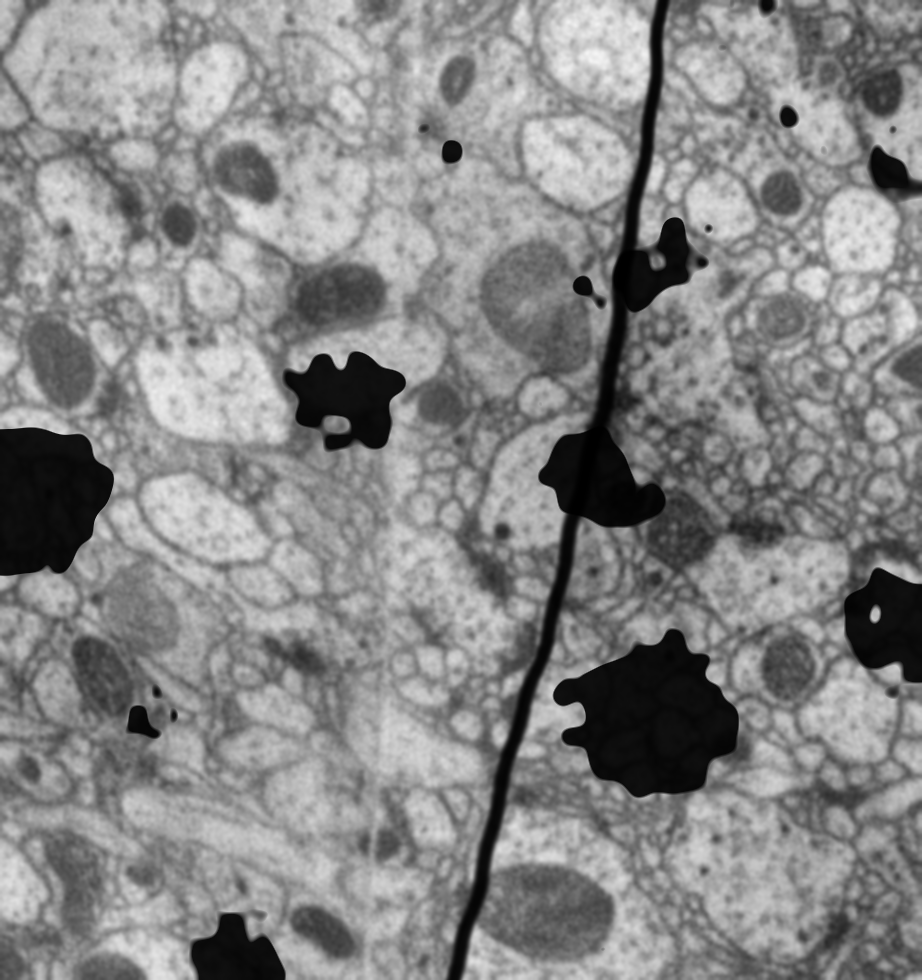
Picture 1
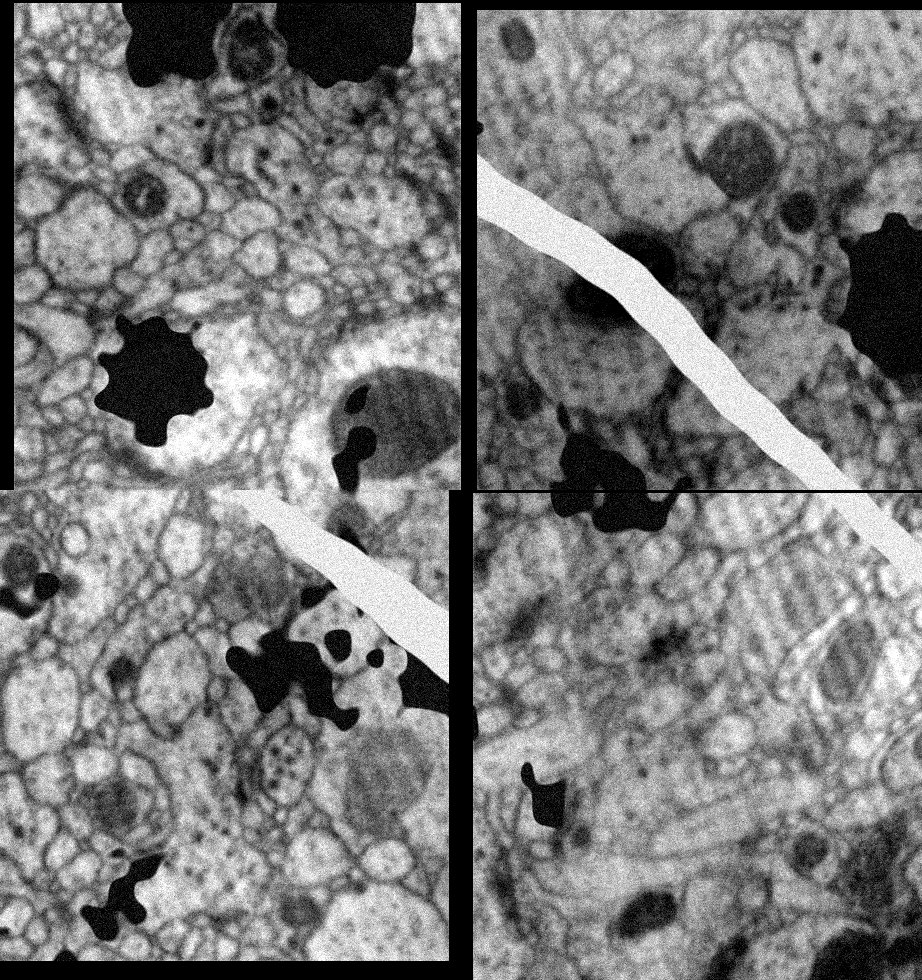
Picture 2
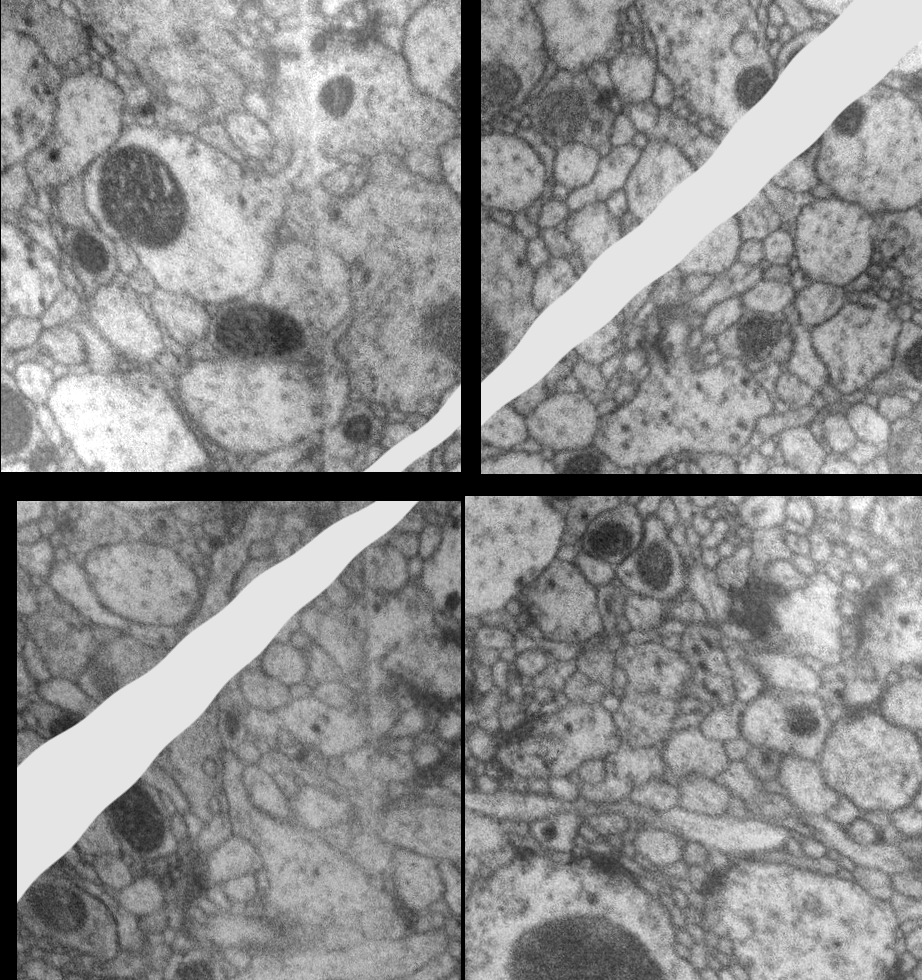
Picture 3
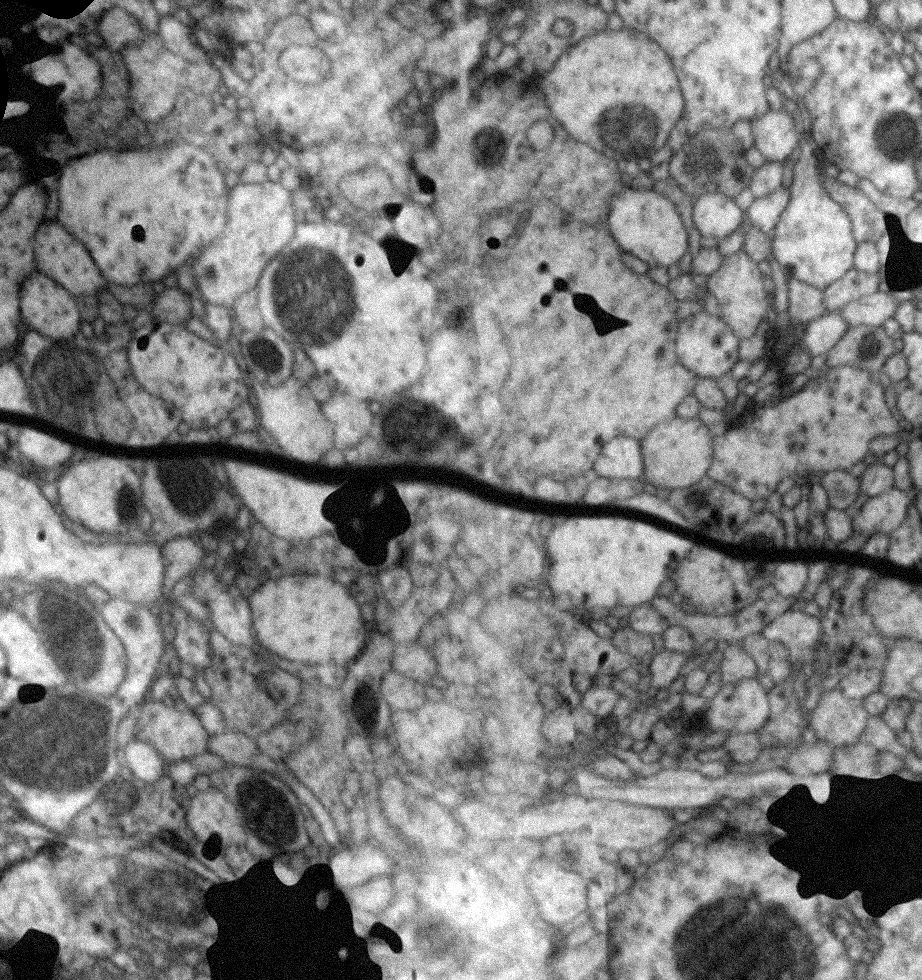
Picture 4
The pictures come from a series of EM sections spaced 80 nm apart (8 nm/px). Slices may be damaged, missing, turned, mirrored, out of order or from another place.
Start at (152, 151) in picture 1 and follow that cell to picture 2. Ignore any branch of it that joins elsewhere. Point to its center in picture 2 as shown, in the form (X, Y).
(855, 142)

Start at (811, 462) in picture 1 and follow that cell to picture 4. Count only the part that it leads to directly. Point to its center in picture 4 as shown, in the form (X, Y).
(885, 515)

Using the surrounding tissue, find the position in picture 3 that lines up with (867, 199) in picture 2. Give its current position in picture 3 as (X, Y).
(17, 252)

